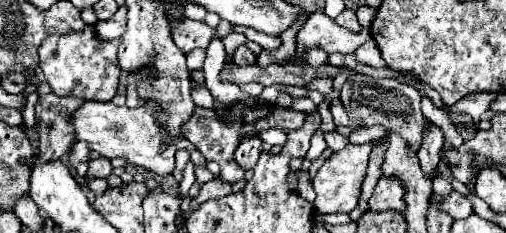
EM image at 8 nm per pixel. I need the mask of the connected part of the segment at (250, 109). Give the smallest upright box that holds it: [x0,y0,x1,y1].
[182,99,308,183]

